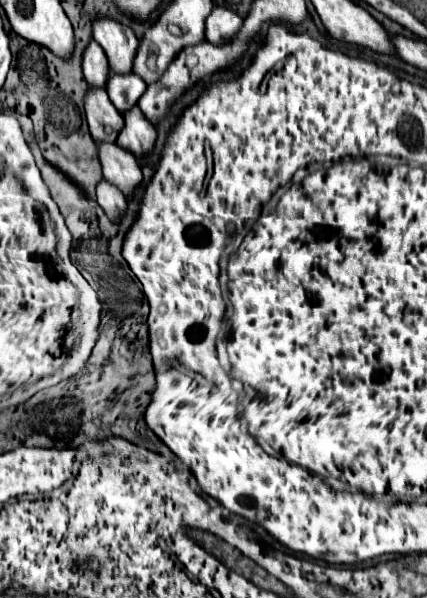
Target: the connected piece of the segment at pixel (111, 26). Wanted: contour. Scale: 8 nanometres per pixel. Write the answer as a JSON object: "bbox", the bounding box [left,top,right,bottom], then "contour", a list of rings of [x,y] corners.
{"bbox":[92,18,138,72],"contour":[[[94,18],[92,36],[104,48],[110,68],[116,68],[116,72],[128,72],[132,68],[138,38],[130,26],[118,24],[112,18]]]}

